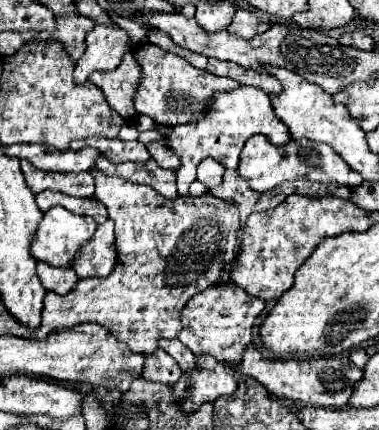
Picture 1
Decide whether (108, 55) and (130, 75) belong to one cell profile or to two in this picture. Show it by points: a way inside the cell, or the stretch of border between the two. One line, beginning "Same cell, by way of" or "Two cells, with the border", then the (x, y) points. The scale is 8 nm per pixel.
Two cells, with the border (88, 81), (91, 72), (108, 72), (118, 68), (125, 54), (132, 51)

